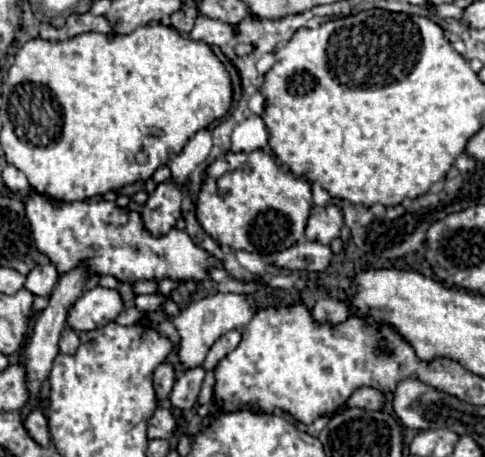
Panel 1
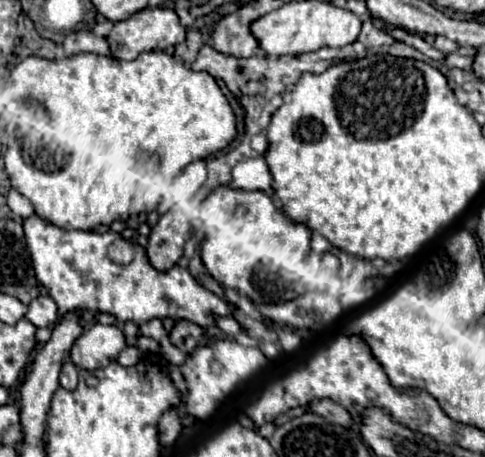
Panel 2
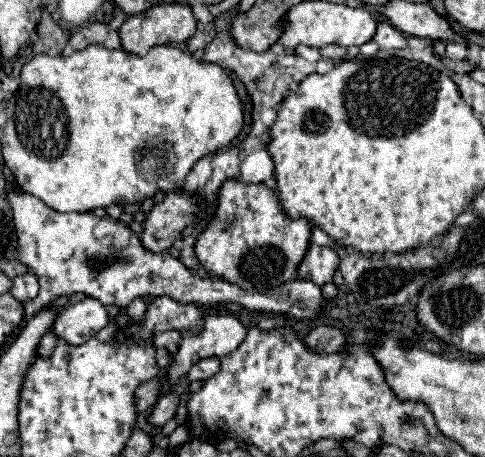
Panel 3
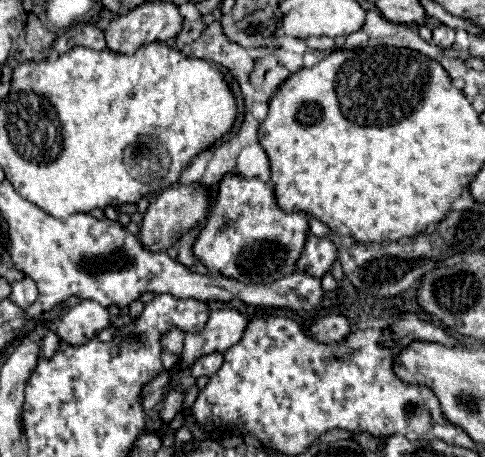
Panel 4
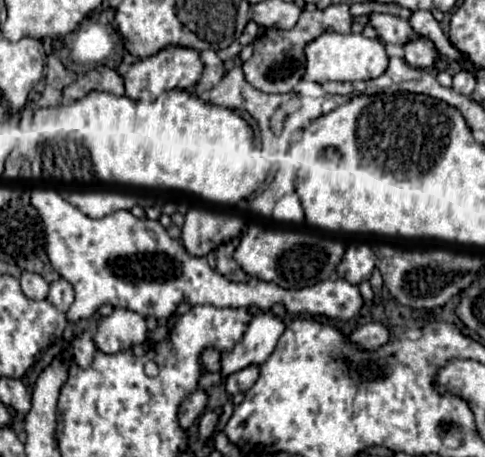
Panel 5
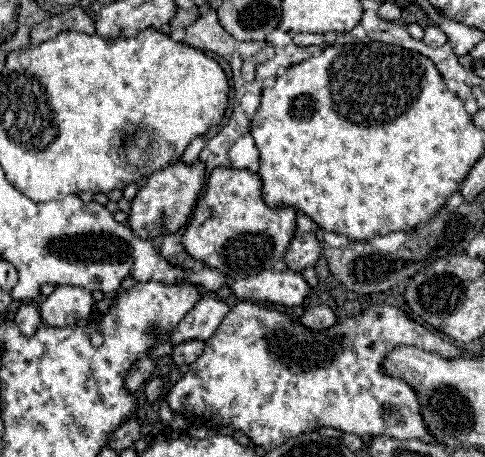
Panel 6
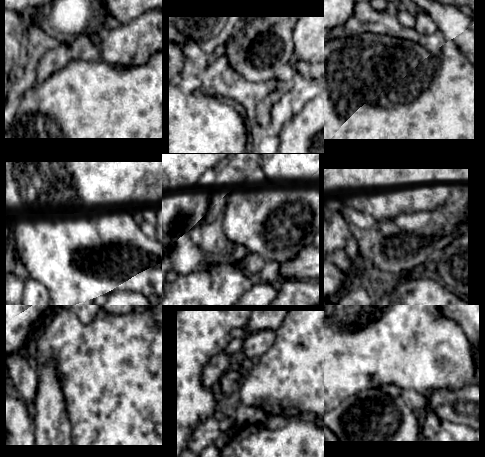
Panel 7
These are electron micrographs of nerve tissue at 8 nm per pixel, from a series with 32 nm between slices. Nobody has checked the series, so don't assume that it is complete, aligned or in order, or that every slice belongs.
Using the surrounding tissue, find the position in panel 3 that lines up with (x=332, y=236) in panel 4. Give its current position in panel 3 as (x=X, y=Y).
(x=335, y=245)

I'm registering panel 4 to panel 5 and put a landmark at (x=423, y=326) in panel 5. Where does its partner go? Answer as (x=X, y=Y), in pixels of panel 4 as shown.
(x=386, y=312)

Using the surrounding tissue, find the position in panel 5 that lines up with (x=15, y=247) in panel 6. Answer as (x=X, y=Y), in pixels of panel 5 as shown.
(x=70, y=265)

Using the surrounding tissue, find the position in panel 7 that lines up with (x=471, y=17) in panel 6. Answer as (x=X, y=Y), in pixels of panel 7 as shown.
(x=461, y=1)

